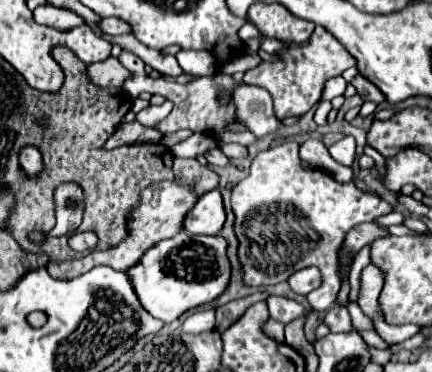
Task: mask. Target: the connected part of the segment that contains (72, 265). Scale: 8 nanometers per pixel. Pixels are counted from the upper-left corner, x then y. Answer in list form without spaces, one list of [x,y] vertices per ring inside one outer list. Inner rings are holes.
[[[174,156],[174,174],[176,180],[174,182],[158,182],[148,186],[146,190],[142,190],[140,194],[140,206],[134,210],[134,214],[130,214],[128,220],[128,238],[124,242],[120,242],[116,248],[112,250],[104,250],[104,252],[90,252],[84,258],[78,260],[68,260],[68,262],[48,262],[48,272],[52,274],[52,278],[74,278],[78,274],[84,274],[86,270],[106,264],[112,266],[114,270],[130,270],[130,266],[138,264],[138,258],[142,258],[142,254],[150,248],[156,246],[160,240],[164,238],[172,238],[174,234],[182,232],[184,226],[184,218],[186,214],[194,208],[194,202],[198,202],[198,198],[214,188],[218,188],[218,174],[210,168],[200,166],[198,160],[194,158],[178,158]]]

